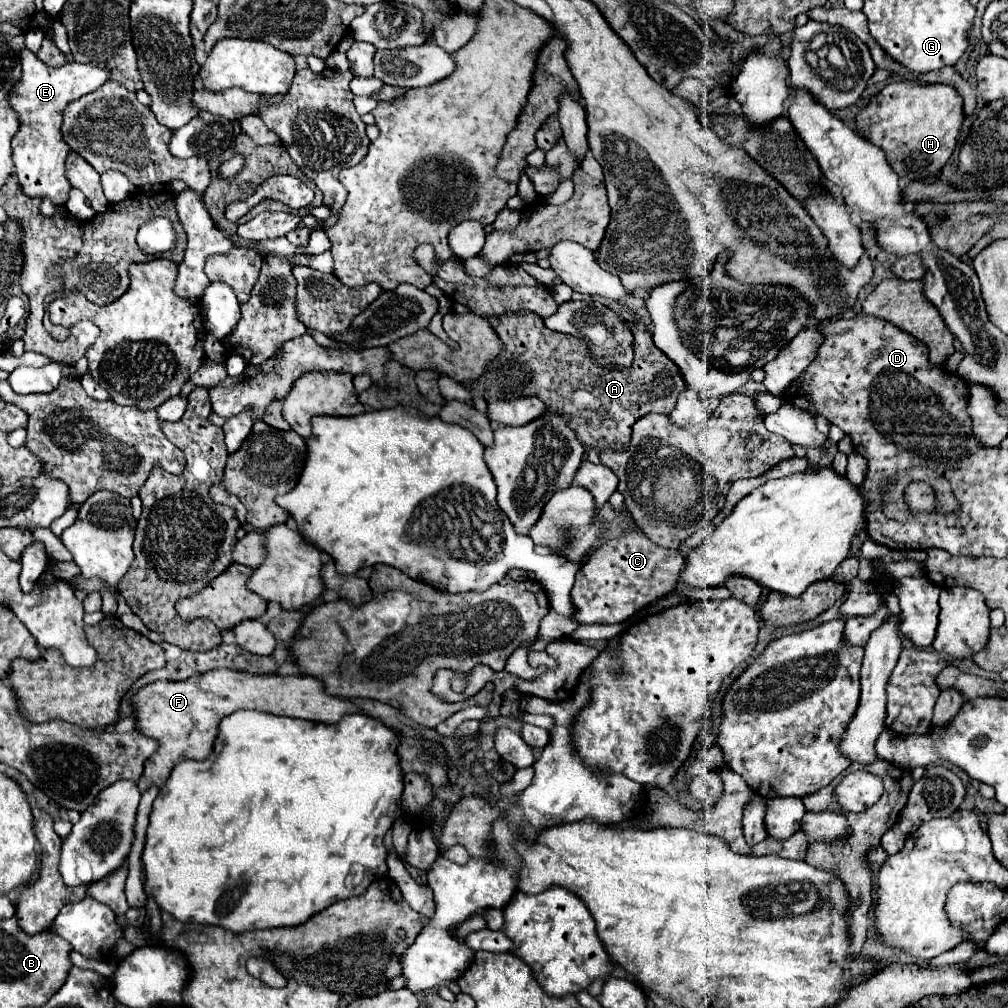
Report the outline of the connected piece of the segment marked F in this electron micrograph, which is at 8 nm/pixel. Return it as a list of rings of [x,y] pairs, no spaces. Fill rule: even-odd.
[[[211,670],[185,682],[153,682],[133,696],[137,710],[137,728],[159,742],[159,750],[147,760],[139,788],[145,792],[151,784],[163,786],[171,768],[179,760],[205,760],[215,746],[219,722],[237,710],[263,710],[277,716],[303,718],[311,722],[337,724],[345,714],[361,714],[363,710],[351,700],[325,692],[321,680],[313,676],[277,676],[249,674],[235,670]]]

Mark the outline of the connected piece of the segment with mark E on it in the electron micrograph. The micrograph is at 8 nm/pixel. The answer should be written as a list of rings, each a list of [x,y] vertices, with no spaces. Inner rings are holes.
[[[31,50],[21,52],[21,66],[23,78],[15,84],[9,98],[9,104],[15,108],[21,120],[21,128],[13,138],[15,174],[27,196],[51,198],[57,206],[65,206],[71,184],[65,176],[69,148],[61,136],[61,114],[71,100],[77,100],[103,86],[109,80],[109,72],[107,68],[81,62],[69,62],[59,68],[51,68],[43,64]]]

